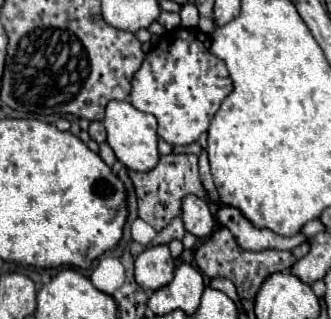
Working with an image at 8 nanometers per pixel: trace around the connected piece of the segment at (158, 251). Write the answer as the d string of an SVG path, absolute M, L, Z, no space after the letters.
M166 244L146 248L136 258L136 282L142 290L154 292L166 286L174 276L174 260Z

